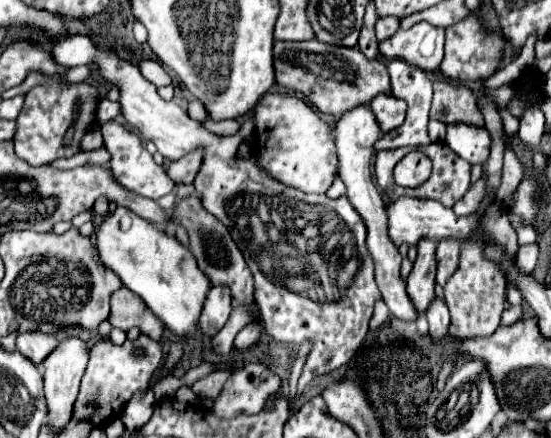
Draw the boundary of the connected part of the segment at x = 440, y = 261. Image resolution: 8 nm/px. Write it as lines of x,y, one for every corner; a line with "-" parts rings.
439,243
437,245
437,283
445,287
447,279
459,267
459,247
457,243

